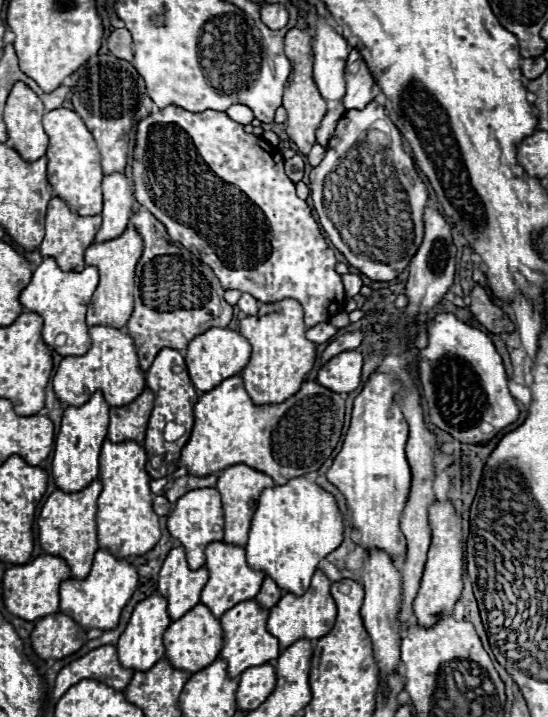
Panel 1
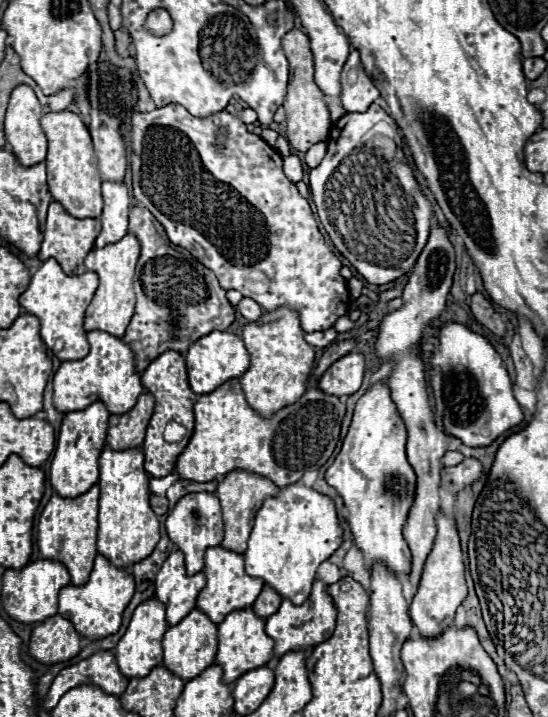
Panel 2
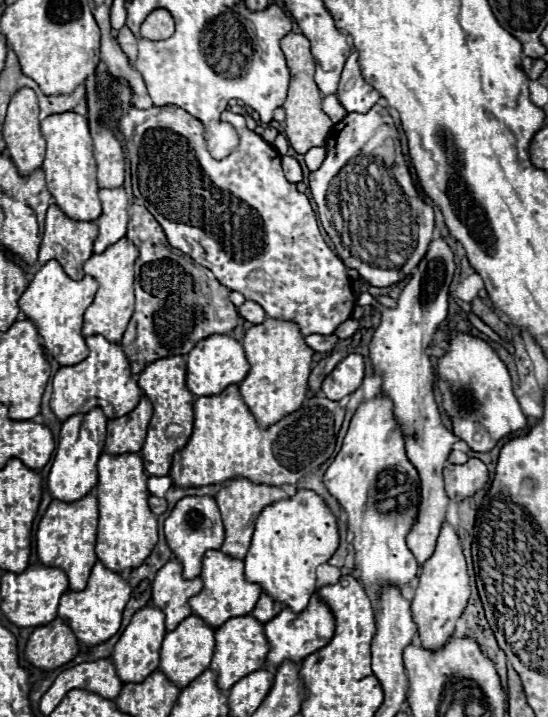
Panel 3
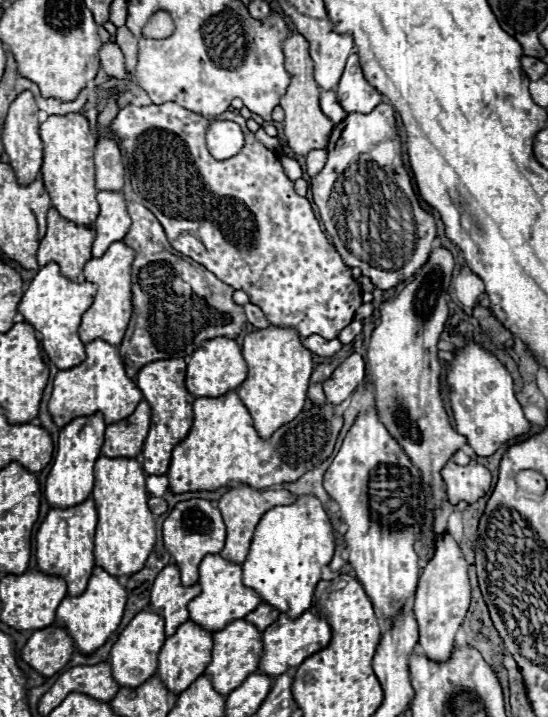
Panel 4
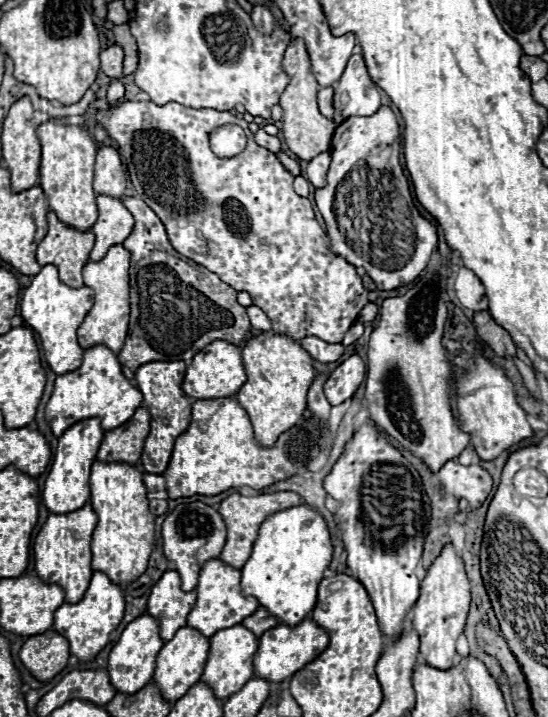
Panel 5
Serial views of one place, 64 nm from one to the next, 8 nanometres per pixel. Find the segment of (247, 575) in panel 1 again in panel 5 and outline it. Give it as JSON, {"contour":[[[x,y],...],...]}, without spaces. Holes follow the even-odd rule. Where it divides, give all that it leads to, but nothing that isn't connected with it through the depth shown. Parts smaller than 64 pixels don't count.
{"contour":[[[218,558],[208,560],[202,570],[200,570],[200,580],[198,580],[198,598],[194,608],[188,614],[188,626],[200,630],[204,636],[212,636],[218,630],[226,630],[230,626],[240,624],[246,616],[254,614],[258,610],[258,602],[252,596],[244,596],[240,588],[240,570],[224,564]]]}

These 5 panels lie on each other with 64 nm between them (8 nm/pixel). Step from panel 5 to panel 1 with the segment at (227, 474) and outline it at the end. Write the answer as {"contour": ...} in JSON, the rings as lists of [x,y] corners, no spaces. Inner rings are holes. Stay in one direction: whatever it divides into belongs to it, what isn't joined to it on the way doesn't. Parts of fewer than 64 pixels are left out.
{"contour":[[[230,376],[222,380],[214,390],[200,396],[194,406],[194,428],[188,444],[182,450],[180,466],[188,470],[192,476],[208,476],[218,474],[226,466],[246,464],[254,470],[268,474],[276,484],[284,484],[288,478],[304,476],[308,472],[316,472],[332,454],[334,446],[340,440],[344,424],[344,400],[340,394],[320,386],[318,382],[306,380],[300,390],[284,400],[282,404],[266,404],[256,406],[244,390],[242,376]]]}

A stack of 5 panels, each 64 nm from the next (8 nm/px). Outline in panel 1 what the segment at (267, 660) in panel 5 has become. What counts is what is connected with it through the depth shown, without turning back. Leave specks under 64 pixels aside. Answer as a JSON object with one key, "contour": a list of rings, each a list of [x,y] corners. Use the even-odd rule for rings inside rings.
{"contour":[[[316,570],[316,574],[312,576],[312,584],[308,588],[306,594],[296,596],[286,592],[278,604],[270,610],[270,618],[268,618],[268,630],[280,640],[280,648],[288,648],[292,642],[300,640],[300,638],[310,638],[310,640],[318,640],[324,634],[328,634],[328,630],[332,630],[334,620],[336,620],[336,604],[332,602],[330,596],[330,586],[332,582],[326,578],[324,570]]]}

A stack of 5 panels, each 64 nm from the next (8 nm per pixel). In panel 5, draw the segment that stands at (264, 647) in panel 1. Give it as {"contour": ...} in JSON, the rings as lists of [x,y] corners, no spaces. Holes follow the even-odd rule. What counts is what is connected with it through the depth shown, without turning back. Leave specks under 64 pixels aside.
{"contour":[[[236,624],[228,630],[220,630],[220,634],[214,634],[210,638],[210,654],[208,662],[204,666],[202,680],[214,690],[216,698],[230,698],[248,678],[254,676],[254,654],[258,652],[258,638],[244,628],[242,624]]]}

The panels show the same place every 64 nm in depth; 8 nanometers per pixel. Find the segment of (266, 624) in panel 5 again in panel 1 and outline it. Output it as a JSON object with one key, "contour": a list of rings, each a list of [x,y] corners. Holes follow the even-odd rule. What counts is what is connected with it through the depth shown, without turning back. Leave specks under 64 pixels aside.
{"contour":[[[266,576],[264,582],[262,582],[262,588],[260,588],[258,596],[256,596],[258,604],[264,606],[264,608],[272,608],[272,606],[276,606],[280,596],[282,596],[282,590],[278,588],[278,584],[270,576]]]}

